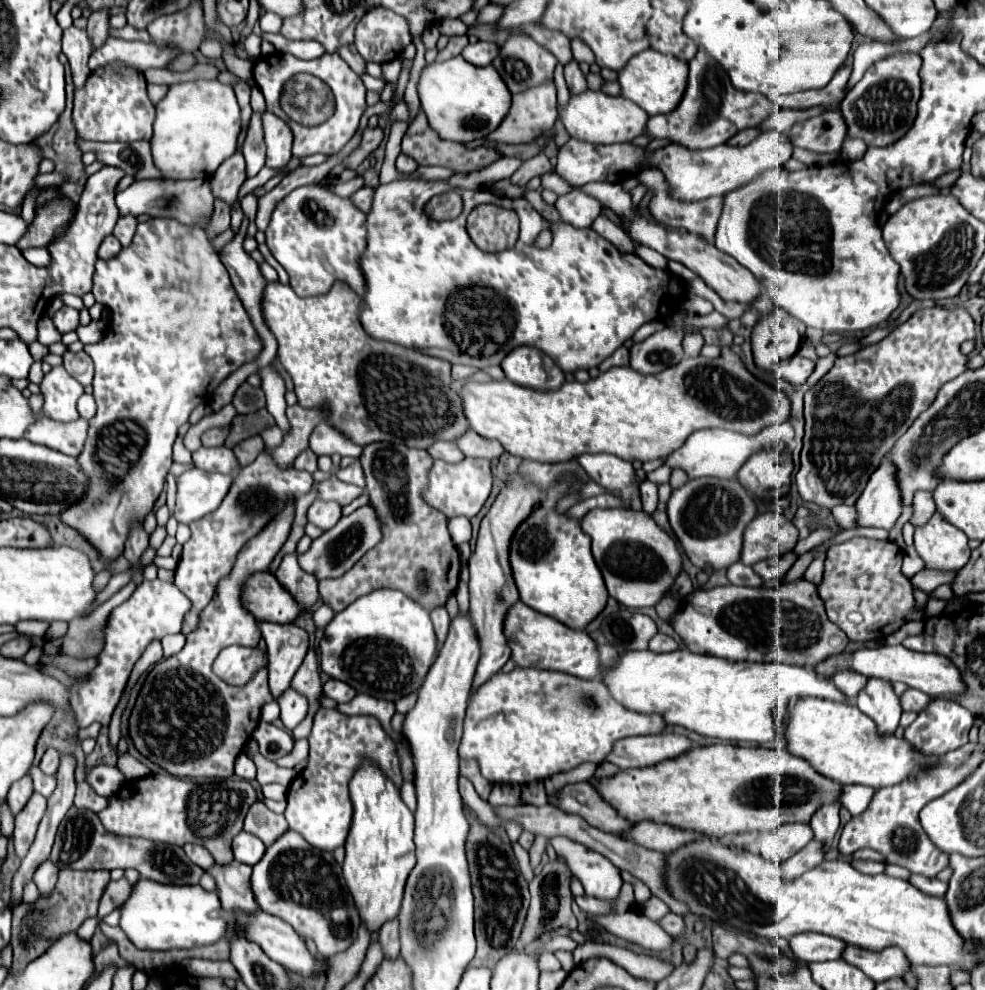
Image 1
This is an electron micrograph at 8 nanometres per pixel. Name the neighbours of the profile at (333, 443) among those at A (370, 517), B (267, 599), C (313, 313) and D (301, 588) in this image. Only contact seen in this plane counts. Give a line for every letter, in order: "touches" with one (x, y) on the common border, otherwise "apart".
A: apart
B: apart
C: touches (344, 432)
D: apart

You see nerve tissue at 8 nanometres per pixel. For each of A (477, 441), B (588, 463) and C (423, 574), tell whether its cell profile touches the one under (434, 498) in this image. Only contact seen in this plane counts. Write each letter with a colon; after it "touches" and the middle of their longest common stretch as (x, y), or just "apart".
A: touches (478, 457)
B: apart
C: touches (425, 488)

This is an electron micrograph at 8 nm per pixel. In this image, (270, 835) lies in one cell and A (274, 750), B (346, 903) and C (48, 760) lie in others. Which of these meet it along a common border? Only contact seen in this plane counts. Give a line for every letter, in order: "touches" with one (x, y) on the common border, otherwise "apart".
A: apart
B: touches (278, 837)
C: apart

